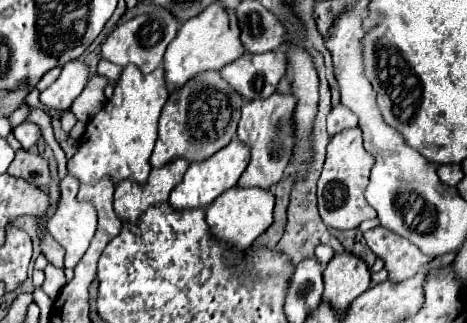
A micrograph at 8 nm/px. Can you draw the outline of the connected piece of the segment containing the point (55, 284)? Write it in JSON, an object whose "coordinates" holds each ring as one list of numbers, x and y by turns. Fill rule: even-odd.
{"coordinates":[[48,263,46,269,44,269,44,273,46,273,46,281,44,281,42,289,44,289,44,293,54,301,54,299,58,297,60,289,62,289,64,283,66,283,64,269,62,269,62,267,56,267,56,265,52,265,52,263]]}

